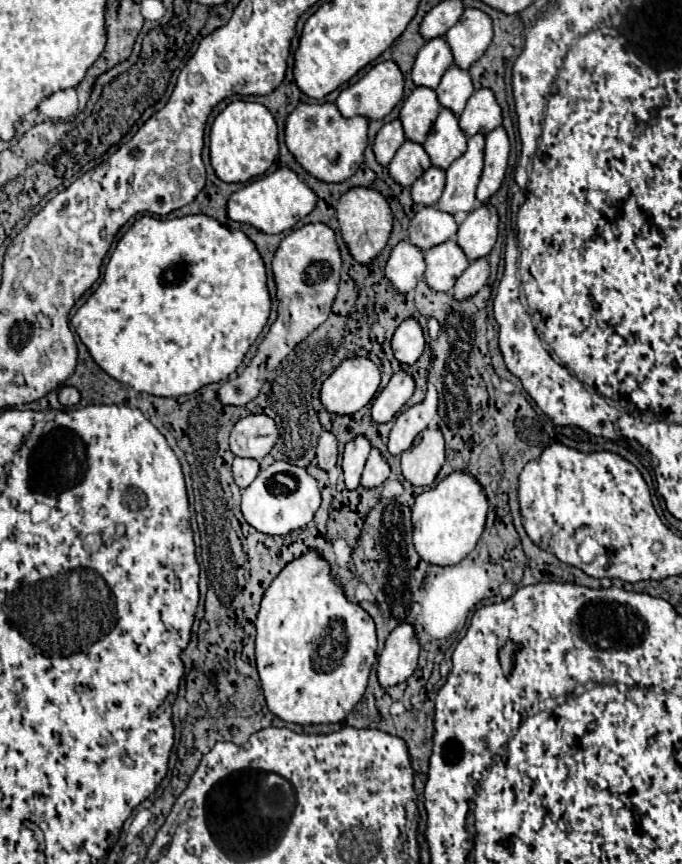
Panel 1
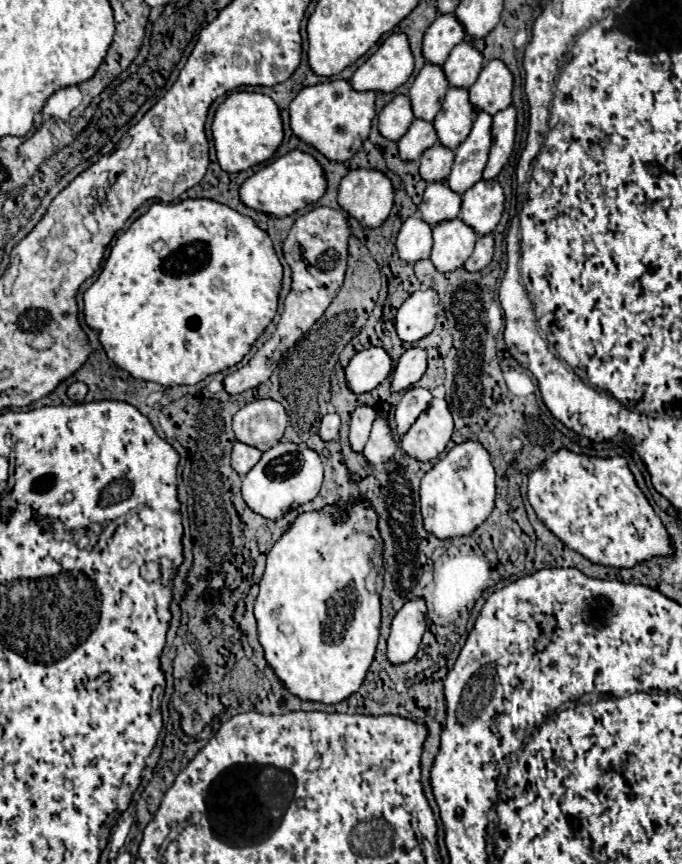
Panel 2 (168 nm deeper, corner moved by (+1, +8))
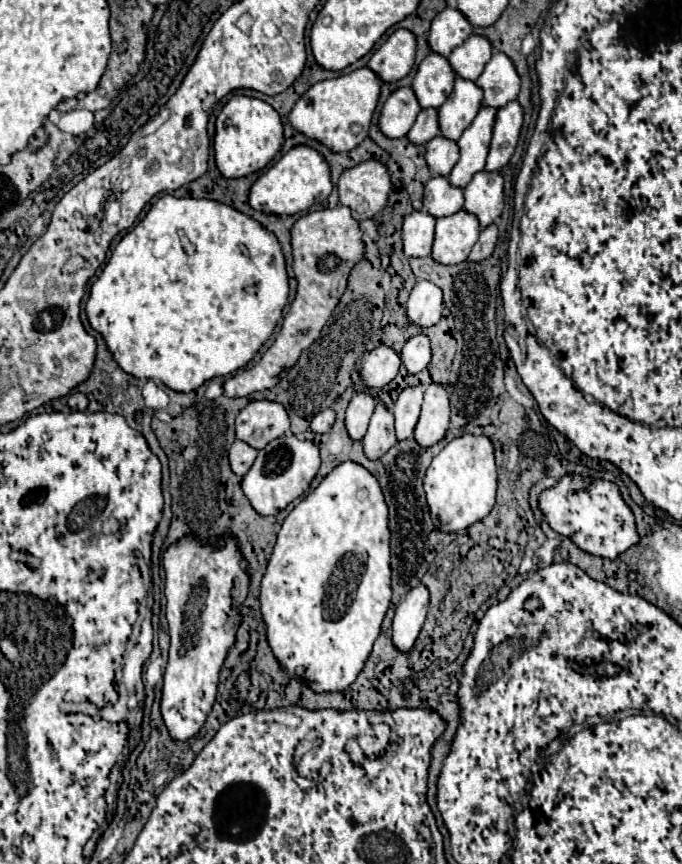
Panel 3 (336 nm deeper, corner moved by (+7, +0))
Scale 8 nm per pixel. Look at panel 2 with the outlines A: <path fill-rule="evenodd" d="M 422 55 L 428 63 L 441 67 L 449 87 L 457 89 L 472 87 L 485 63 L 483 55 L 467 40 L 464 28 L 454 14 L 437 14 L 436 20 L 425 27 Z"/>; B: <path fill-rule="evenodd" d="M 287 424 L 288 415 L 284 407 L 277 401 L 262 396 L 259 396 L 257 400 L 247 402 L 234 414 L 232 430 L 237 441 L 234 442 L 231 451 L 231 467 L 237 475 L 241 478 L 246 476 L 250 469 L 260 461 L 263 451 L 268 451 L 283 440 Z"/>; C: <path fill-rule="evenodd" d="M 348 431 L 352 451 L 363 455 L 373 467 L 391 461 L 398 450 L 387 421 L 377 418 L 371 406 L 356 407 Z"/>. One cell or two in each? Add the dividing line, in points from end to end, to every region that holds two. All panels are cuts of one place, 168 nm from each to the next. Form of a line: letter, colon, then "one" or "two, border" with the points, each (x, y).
A: two, border (466, 40), (460, 42), (449, 53), (441, 65), (442, 67)
B: two, border (237, 441), (255, 446), (261, 452)
C: two, border (377, 418), (371, 424), (368, 438), (361, 450), (361, 454)

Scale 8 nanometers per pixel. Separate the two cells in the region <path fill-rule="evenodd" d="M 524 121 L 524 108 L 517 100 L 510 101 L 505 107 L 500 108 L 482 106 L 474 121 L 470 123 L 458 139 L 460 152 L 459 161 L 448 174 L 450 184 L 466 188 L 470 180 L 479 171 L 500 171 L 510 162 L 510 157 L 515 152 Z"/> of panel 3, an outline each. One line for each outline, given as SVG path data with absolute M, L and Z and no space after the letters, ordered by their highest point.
M517 100L510 101L496 114L493 135L486 160L486 171L500 171L515 152L524 121L524 108Z
M482 106L474 121L462 132L457 141L459 161L447 176L450 184L466 188L476 173L485 170L497 111L496 107Z

